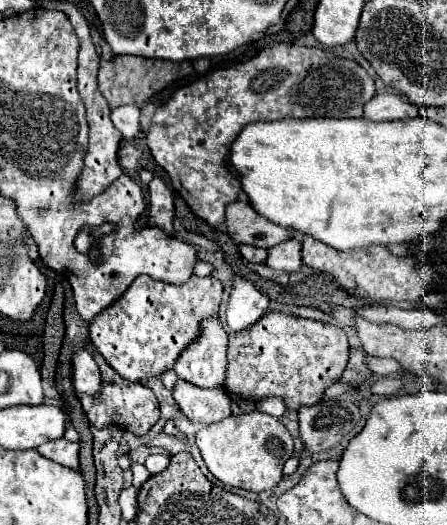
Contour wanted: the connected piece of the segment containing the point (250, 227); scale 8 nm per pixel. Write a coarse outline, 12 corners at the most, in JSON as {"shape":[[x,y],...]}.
{"shape":[[248,201],[226,207],[228,235],[266,249],[296,231],[256,215]]}

